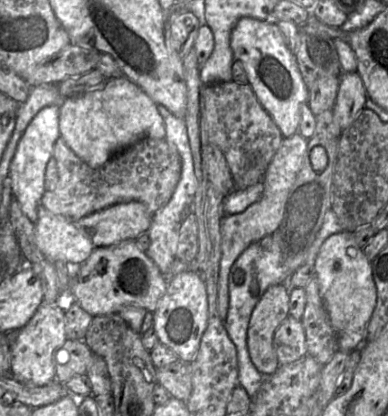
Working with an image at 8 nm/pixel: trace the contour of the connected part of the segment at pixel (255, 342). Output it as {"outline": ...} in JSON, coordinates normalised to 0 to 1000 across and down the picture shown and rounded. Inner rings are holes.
{"outline":[[[740,683],[691,690],[644,762],[639,846],[649,873],[678,906],[706,899],[722,882],[704,815],[709,796],[745,760],[745,695]]]}

